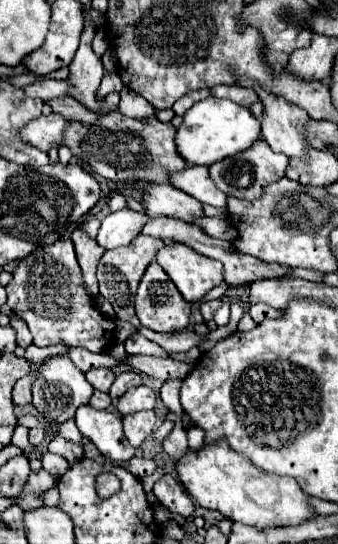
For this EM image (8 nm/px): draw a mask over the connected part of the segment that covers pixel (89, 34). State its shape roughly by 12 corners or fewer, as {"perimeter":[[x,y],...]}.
{"perimeter":[[86,18],[70,64],[68,94],[94,112],[116,110],[119,92],[96,99],[104,76]]}

